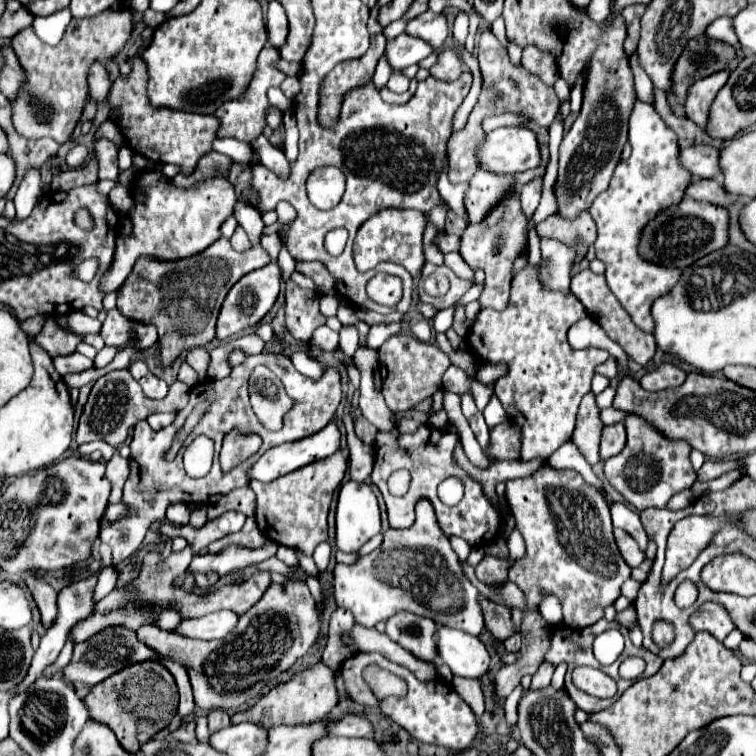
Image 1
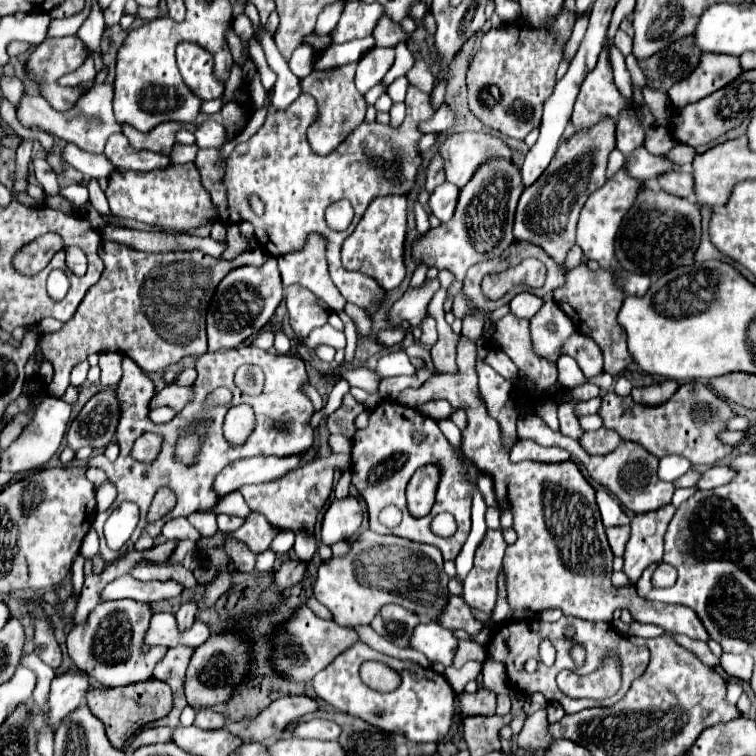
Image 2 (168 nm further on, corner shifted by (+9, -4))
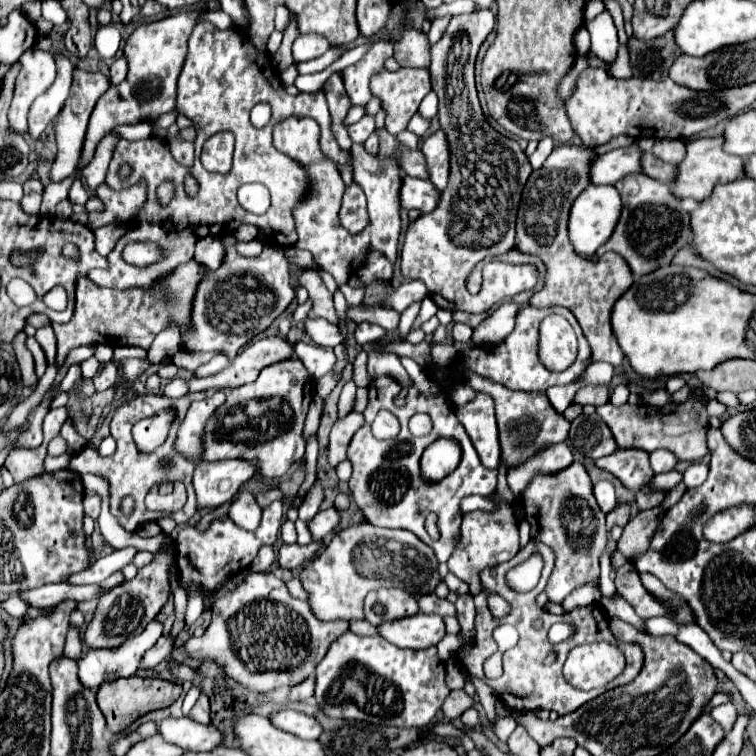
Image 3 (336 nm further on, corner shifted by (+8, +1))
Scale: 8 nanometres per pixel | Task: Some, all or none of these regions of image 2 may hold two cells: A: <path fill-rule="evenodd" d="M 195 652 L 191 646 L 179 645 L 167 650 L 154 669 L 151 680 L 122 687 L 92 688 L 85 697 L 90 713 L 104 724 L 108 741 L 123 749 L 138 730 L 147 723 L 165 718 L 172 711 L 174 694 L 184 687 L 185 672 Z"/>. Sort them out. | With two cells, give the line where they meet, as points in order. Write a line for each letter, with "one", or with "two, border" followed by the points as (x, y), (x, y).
A: two, border (152, 677), (163, 680), (174, 693)

